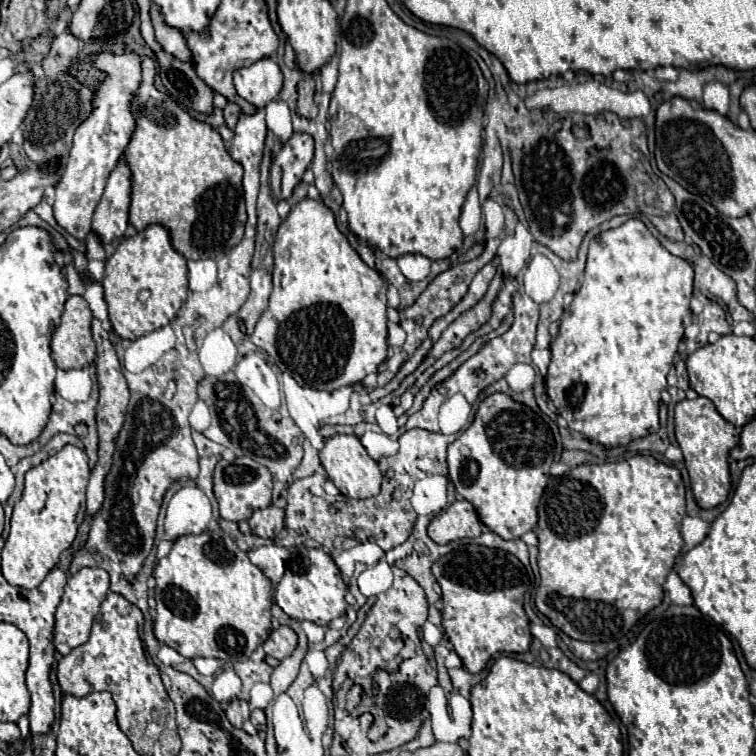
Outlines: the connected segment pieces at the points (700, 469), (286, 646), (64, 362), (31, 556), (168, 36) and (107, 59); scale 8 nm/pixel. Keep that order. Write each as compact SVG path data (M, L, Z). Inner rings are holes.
M706 397L684 399L676 403L676 441L684 453L686 469L690 475L690 487L698 507L712 509L728 499L730 493L730 471L728 471L728 455L738 445L738 429L728 423L714 403Z
M280 625L280 627L276 627L276 629L270 633L268 641L266 641L262 647L264 647L266 655L276 657L276 659L282 661L282 659L286 659L288 655L292 655L292 651L296 649L296 643L298 643L296 633L294 633L290 627Z
M72 295L64 305L64 313L60 325L52 333L52 359L58 369L84 369L96 357L96 345L90 333L92 311L88 303Z
M66 445L26 473L24 493L14 505L10 537L2 551L2 575L10 585L34 589L58 565L62 551L66 551L78 535L76 517L86 505L88 479L90 467L86 451L74 445Z
M156 5L150 7L150 19L152 19L154 31L156 31L156 39L160 41L160 45L179 60L191 61L191 52L186 47L184 35L176 33L176 29L168 29L168 25L164 25L164 19L160 17L160 9L156 9Z
M132 53L100 55L96 57L96 67L102 69L108 77L104 79L102 85L98 85L92 115L74 133L74 145L60 173L60 179L56 185L56 203L54 203L54 217L58 225L82 243L90 233L92 213L104 193L106 181L110 173L116 169L120 155L126 149L128 139L132 135L134 117L130 111L130 99L142 79L140 57Z

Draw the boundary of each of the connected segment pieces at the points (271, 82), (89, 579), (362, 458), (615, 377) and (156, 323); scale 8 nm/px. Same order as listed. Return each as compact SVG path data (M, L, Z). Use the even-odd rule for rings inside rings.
M266 57L248 69L238 69L234 73L234 85L238 95L258 111L266 103L278 99L282 89L282 73L280 67L270 57Z
M80 569L78 573L68 577L62 601L60 601L58 609L56 609L54 647L56 647L56 651L60 655L68 655L74 647L80 647L82 643L88 641L92 621L98 615L102 601L106 599L108 585L110 585L110 579L108 579L108 573L104 569Z
M336 435L326 439L322 451L320 451L320 461L328 473L328 479L340 489L342 495L350 499L368 499L376 497L380 493L380 483L382 483L382 473L378 469L378 463L366 453L358 437L354 435Z
M640 219L600 233L590 241L586 273L574 301L560 321L560 333L550 345L552 361L546 375L546 393L570 431L582 433L606 449L628 445L658 431L660 393L684 331L692 323L690 297L694 270L688 261L668 253Z
M150 225L136 237L122 239L104 269L104 297L112 329L122 339L136 339L168 325L188 295L186 259L170 245L170 235L160 225ZM148 291L150 295L142 295Z

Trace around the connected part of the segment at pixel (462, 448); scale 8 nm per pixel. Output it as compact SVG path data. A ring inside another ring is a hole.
M494 393L486 397L474 415L474 423L448 447L448 471L456 493L462 495L462 499L470 501L480 521L502 539L520 539L524 533L534 529L538 521L536 507L548 483L552 459L554 437L548 425L532 409L512 401L504 393Z

